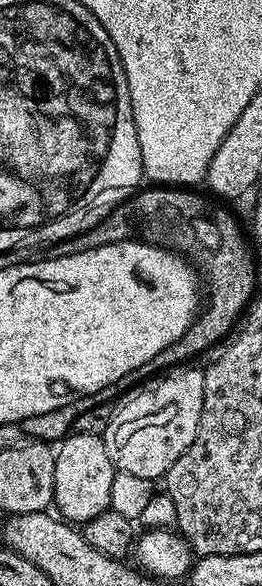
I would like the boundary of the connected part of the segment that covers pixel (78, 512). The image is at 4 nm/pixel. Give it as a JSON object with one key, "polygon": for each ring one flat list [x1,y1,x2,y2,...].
{"polygon":[[78,432,65,436,56,445,55,484,53,504,56,511,68,523,83,526,91,518,110,511,111,482,115,469,111,458,107,458,107,446,100,435,93,432]]}

